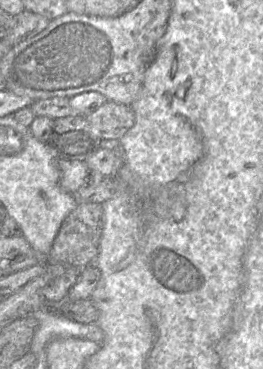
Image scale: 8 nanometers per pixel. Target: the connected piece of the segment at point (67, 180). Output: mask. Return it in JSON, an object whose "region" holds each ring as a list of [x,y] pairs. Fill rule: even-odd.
{"region":[[[59,158],[58,166],[60,186],[71,194],[81,188],[96,185],[105,177],[100,172],[91,169],[85,161]]]}

